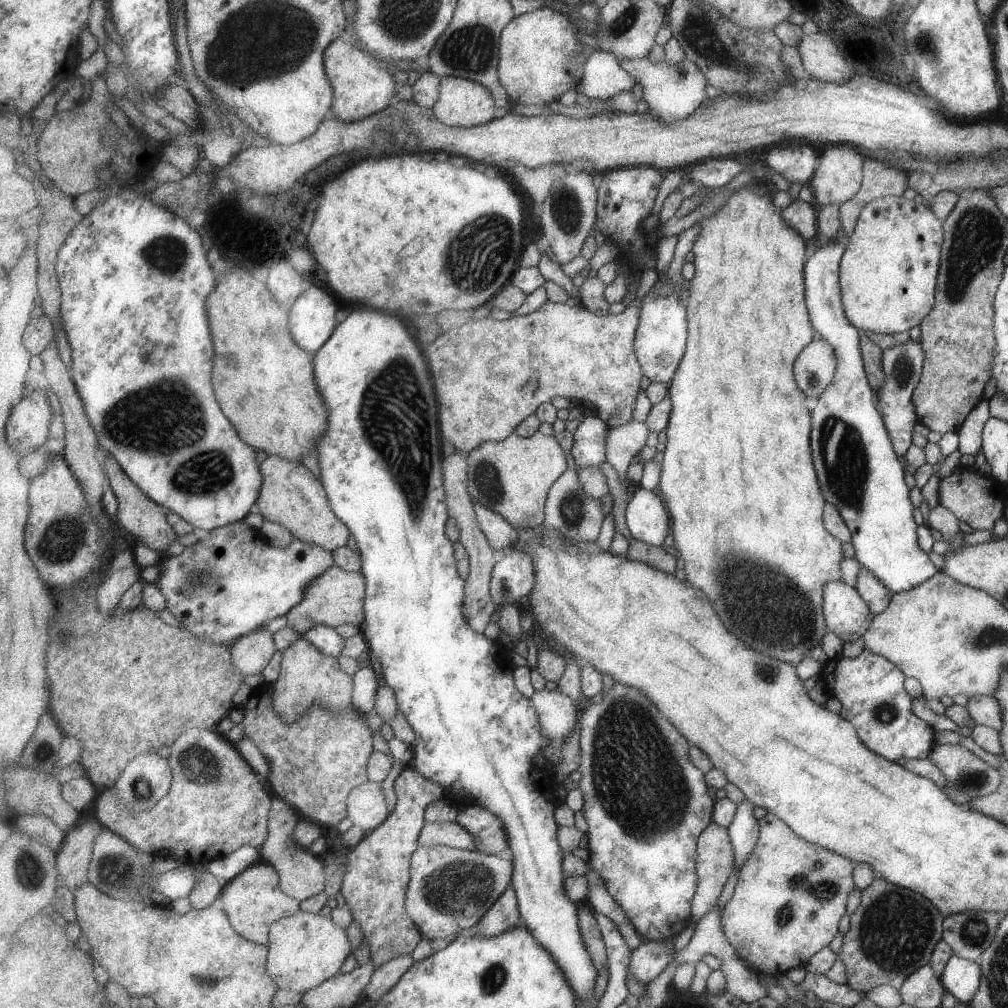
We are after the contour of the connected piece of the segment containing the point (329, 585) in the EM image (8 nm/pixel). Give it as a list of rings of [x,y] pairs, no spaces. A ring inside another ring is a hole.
[[[337,567],[329,568],[323,576],[319,576],[307,590],[307,596],[303,598],[303,602],[299,602],[287,614],[289,620],[288,627],[295,630],[299,635],[303,635],[311,628],[317,626],[337,626],[351,625],[360,629],[365,622],[365,600],[367,591],[367,581],[362,572],[345,571]]]

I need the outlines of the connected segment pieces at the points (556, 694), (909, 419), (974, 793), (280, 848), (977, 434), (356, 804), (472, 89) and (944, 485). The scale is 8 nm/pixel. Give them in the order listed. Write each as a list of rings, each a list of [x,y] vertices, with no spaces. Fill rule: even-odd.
[[[539,690],[532,698],[539,726],[549,738],[549,742],[557,745],[569,737],[577,720],[577,702],[561,692],[561,690]]]
[[[908,339],[905,344],[897,344],[894,348],[883,349],[881,354],[881,370],[883,382],[879,384],[877,392],[874,393],[877,412],[880,412],[885,432],[893,442],[893,452],[897,456],[903,456],[903,452],[911,444],[911,430],[917,422],[916,412],[913,412],[911,404],[911,392],[920,381],[921,366],[924,363],[921,344]]]
[[[957,744],[954,746],[934,745],[932,752],[929,752],[928,760],[931,760],[940,769],[941,774],[945,776],[945,780],[947,780],[945,792],[949,792],[953,802],[961,804],[963,808],[968,808],[966,805],[969,800],[991,794],[991,792],[996,792],[1002,788],[1001,778],[996,768],[982,762],[975,754],[972,754],[963,746]]]
[[[275,795],[272,800],[270,812],[269,836],[265,845],[260,848],[264,862],[270,863],[280,873],[281,889],[287,896],[297,898],[300,903],[324,892],[327,886],[328,873],[323,864],[322,856],[313,856],[309,850],[303,850],[299,844],[295,844],[293,832],[301,819],[300,814],[285,800]]]
[[[987,399],[979,400],[969,410],[969,414],[965,416],[965,420],[955,431],[959,440],[957,450],[960,455],[974,456],[979,450],[981,447],[981,428],[983,428],[983,422],[987,418],[990,418],[987,412]]]
[[[365,782],[357,786],[348,799],[348,818],[352,824],[369,833],[385,823],[392,811],[387,804],[383,786],[375,782]]]
[[[441,77],[441,95],[433,108],[435,116],[451,127],[469,128],[489,123],[495,119],[496,101],[489,88],[473,80]]]
[[[959,466],[951,470],[951,474],[939,479],[937,489],[937,505],[949,510],[958,522],[967,524],[973,530],[991,531],[993,522],[1003,517],[1003,498],[995,488],[995,480],[981,476],[972,468]]]

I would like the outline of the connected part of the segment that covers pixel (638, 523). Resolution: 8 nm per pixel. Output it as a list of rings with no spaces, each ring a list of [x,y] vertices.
[[[645,488],[636,492],[626,508],[626,524],[636,540],[660,547],[671,532],[671,518],[663,500]]]

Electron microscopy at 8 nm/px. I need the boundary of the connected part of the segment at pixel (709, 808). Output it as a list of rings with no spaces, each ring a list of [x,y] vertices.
[[[616,682],[610,690],[603,693],[601,702],[593,704],[585,710],[581,716],[581,729],[579,734],[580,762],[578,771],[581,773],[580,782],[576,785],[584,796],[584,817],[588,824],[588,832],[585,847],[590,850],[592,857],[589,863],[595,866],[595,870],[605,880],[607,890],[611,896],[619,902],[619,905],[627,917],[633,922],[636,930],[644,938],[651,941],[664,941],[673,939],[681,934],[692,921],[692,903],[697,895],[699,877],[697,872],[697,848],[700,837],[712,824],[716,799],[711,798],[706,775],[691,761],[691,746],[685,740],[685,736],[659,712],[659,708],[635,686],[627,686],[623,682]]]

